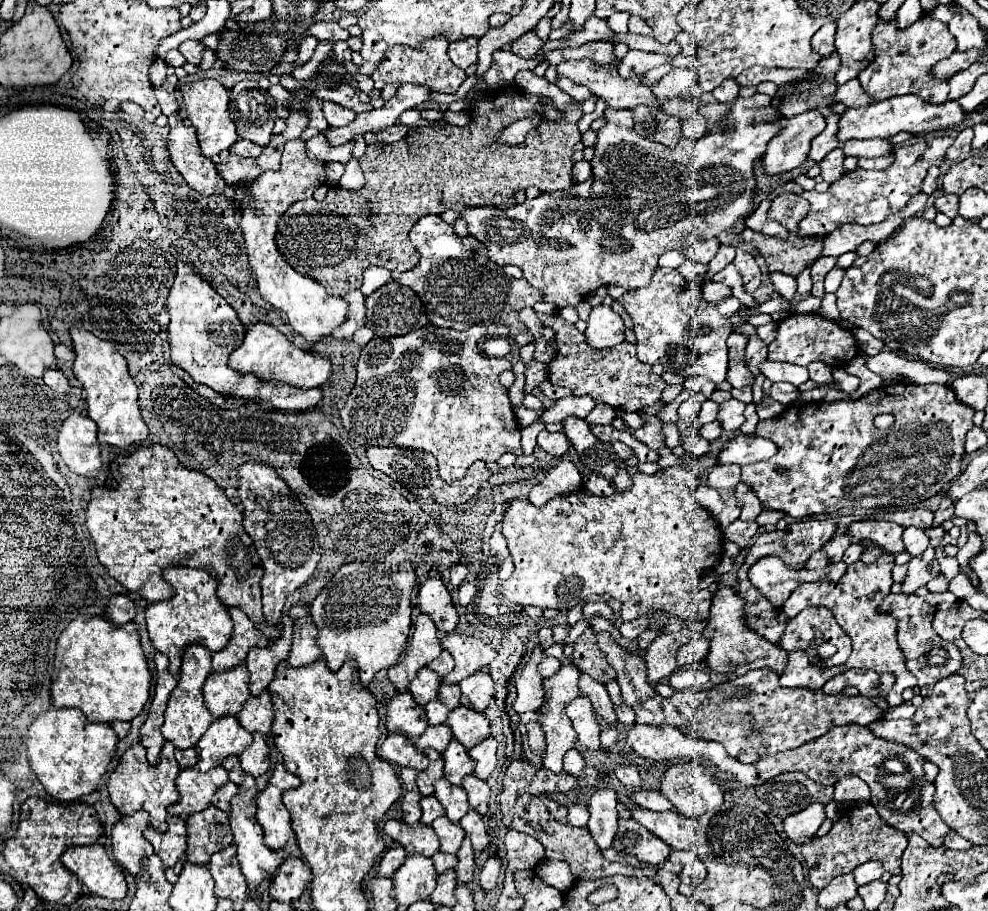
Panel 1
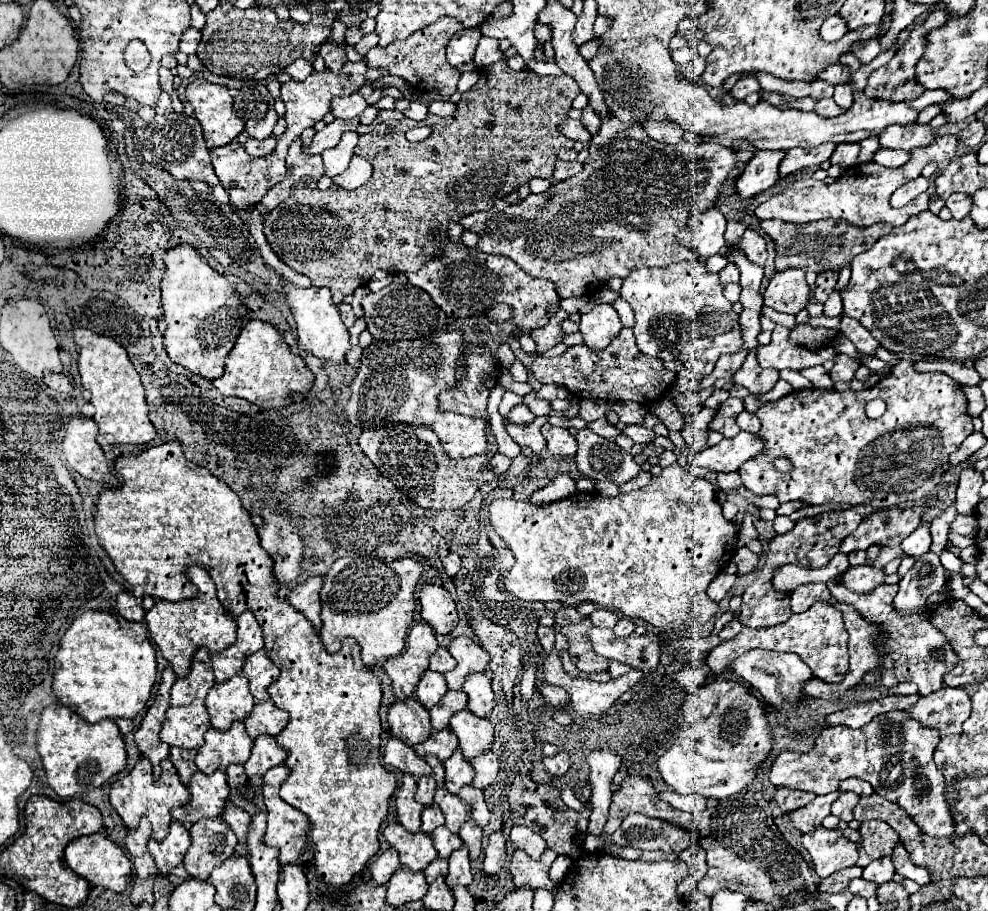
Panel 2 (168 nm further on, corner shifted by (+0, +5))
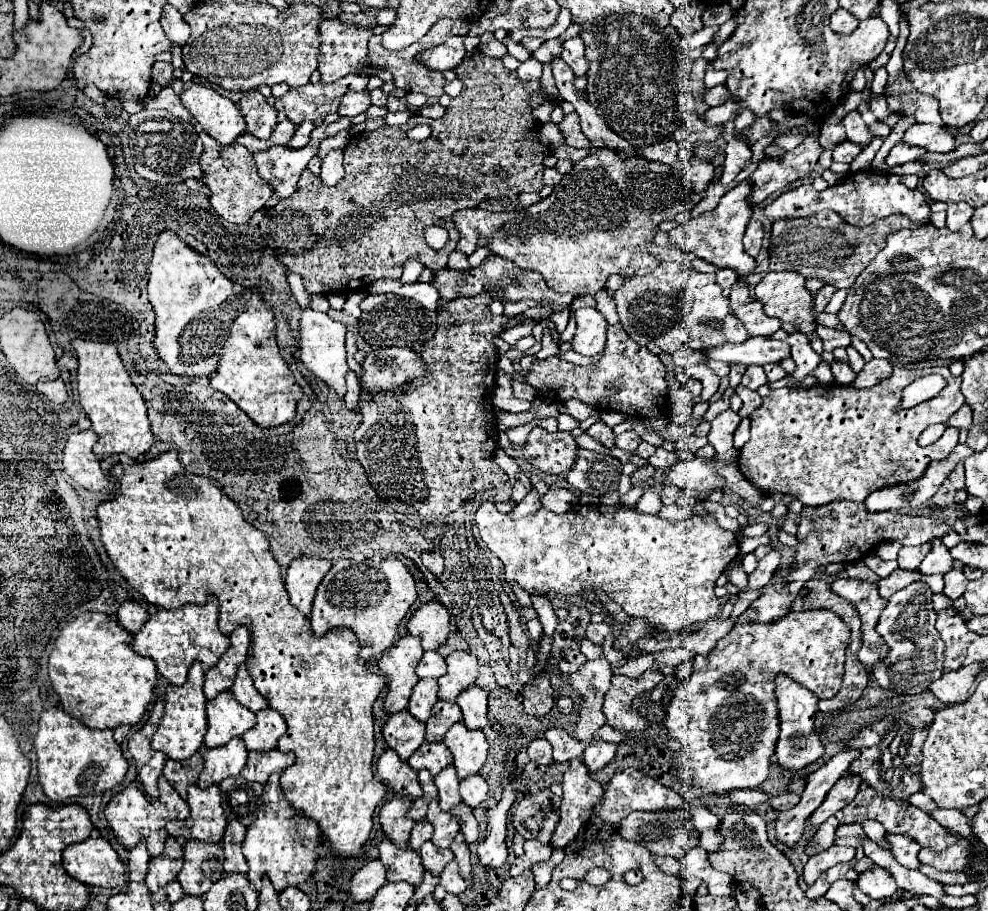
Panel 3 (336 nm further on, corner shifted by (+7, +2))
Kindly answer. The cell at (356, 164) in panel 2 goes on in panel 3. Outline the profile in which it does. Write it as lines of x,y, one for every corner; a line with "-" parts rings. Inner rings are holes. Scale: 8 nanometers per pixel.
342,149
330,151
324,161
322,161
322,173
320,179
326,185
336,185
344,177
344,167
342,167

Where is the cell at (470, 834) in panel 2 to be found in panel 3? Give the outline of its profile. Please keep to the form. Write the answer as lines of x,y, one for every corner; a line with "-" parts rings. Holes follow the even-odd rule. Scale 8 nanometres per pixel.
458,833
450,845
450,851
454,853
454,859
458,861
460,865
460,875
462,877
468,877
470,875
470,849
468,845
464,843
464,837

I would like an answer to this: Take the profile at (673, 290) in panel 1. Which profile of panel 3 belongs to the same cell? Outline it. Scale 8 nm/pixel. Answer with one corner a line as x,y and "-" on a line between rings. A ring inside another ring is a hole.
660,263
660,267
646,277
630,277
622,283
622,287
614,293
614,301
618,307
620,323
628,331
628,335
648,347
650,353
674,353
678,349
690,347
696,351
706,351
712,347
720,347
724,343
742,343
750,337
744,323
732,313
730,299
722,295
722,287
714,281
712,273
696,273
688,271
682,263

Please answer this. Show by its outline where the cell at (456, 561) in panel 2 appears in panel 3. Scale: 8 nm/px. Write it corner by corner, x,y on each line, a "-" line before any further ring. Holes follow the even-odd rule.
422,553
422,563
436,575
440,577
444,571
444,559
438,553

